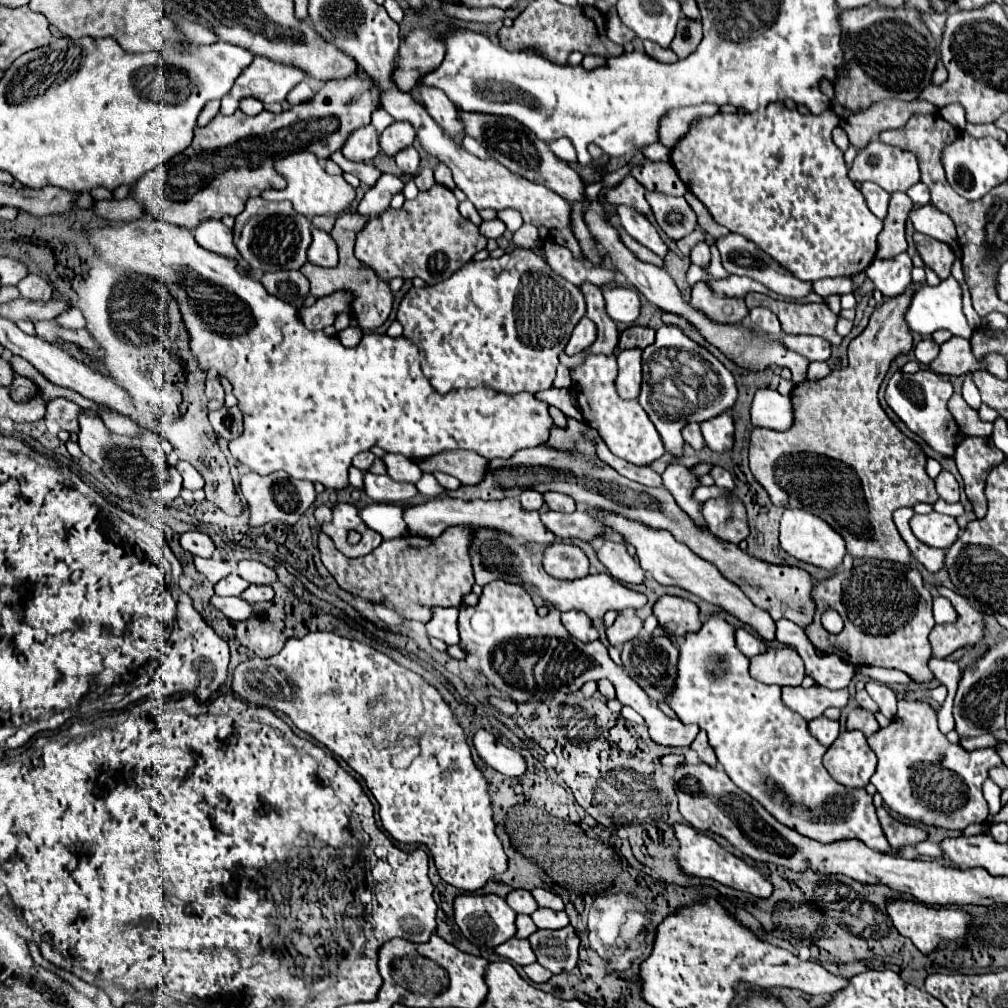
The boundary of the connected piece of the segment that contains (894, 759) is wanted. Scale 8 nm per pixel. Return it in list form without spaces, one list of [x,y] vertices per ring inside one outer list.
[[[900,701],[896,719],[886,729],[880,729],[878,735],[868,737],[868,745],[878,757],[878,767],[870,781],[892,811],[924,825],[958,831],[988,819],[982,783],[988,779],[988,771],[1002,763],[998,753],[990,747],[966,751],[950,743],[940,733],[936,715],[928,703]]]

